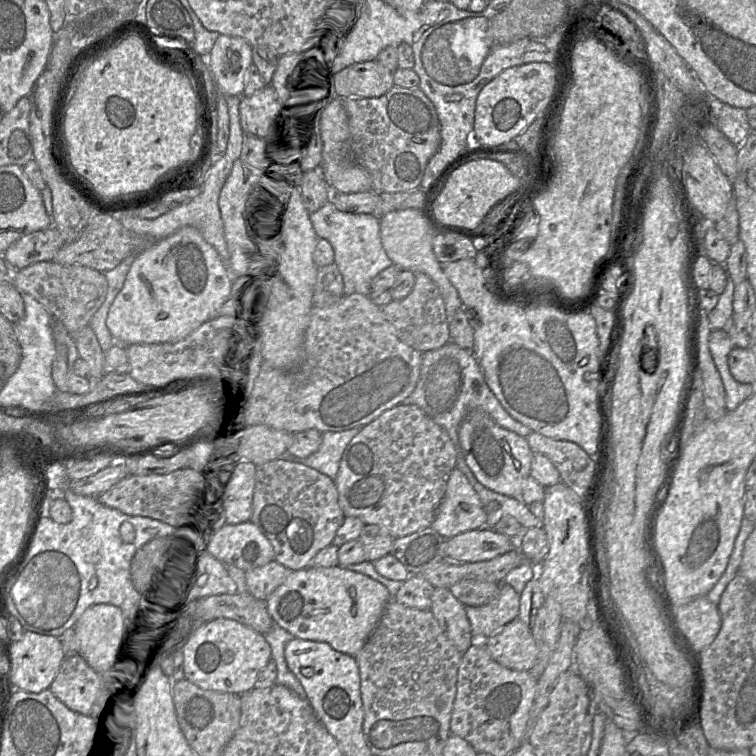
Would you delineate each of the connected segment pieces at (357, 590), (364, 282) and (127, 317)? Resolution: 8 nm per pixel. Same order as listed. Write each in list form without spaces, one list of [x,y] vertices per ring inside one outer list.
[[[337,565],[291,571],[265,601],[275,624],[294,637],[327,642],[335,650],[354,657],[374,631],[392,598],[380,582]]]
[[[332,201],[311,215],[318,239],[327,240],[334,250],[334,263],[343,278],[344,295],[369,295],[371,282],[381,271],[393,265],[380,239],[380,223],[373,214],[352,214],[338,210]]]
[[[192,226],[183,227],[170,236],[156,241],[150,247],[144,249],[142,252],[136,255],[125,277],[121,290],[114,298],[108,310],[106,327],[111,333],[113,339],[124,346],[129,346],[132,344],[176,343],[187,337],[204,322],[215,317],[216,308],[227,295],[227,286],[230,279],[231,275],[229,271],[226,270],[226,268],[223,266],[217,251],[204,240],[201,233]]]

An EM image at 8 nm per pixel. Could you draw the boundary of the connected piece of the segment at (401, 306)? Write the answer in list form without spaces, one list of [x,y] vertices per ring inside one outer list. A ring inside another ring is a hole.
[[[422,272],[413,273],[415,285],[409,295],[401,300],[392,300],[382,311],[403,343],[420,352],[435,350],[450,342],[445,304],[438,287],[429,276]]]

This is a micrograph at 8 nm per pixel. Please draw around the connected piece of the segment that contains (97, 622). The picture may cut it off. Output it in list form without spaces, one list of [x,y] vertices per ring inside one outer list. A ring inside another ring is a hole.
[[[95,604],[87,608],[76,622],[75,634],[78,652],[97,673],[104,672],[119,660],[126,634],[126,623],[120,607],[111,604]]]

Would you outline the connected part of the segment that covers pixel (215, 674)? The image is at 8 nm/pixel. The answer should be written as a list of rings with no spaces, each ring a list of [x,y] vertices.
[[[216,618],[204,623],[183,646],[185,678],[206,690],[242,694],[258,685],[258,674],[271,660],[271,647],[264,635],[234,619]]]

